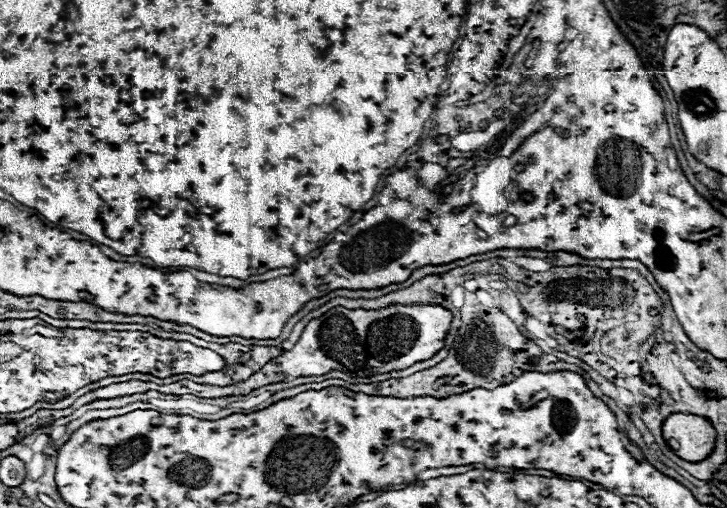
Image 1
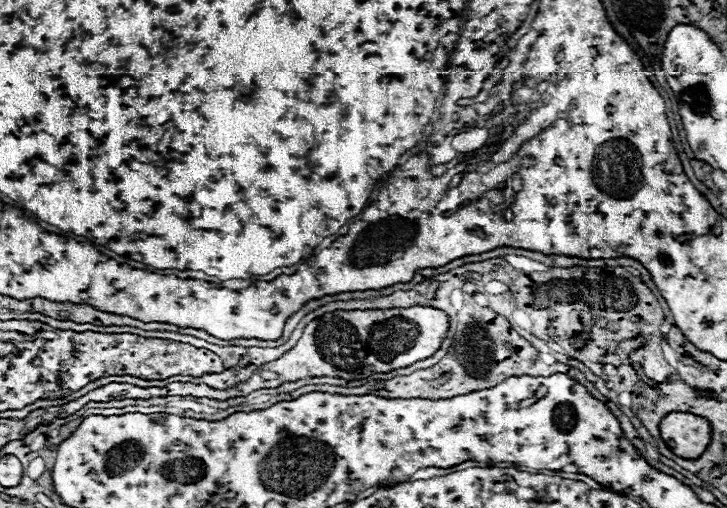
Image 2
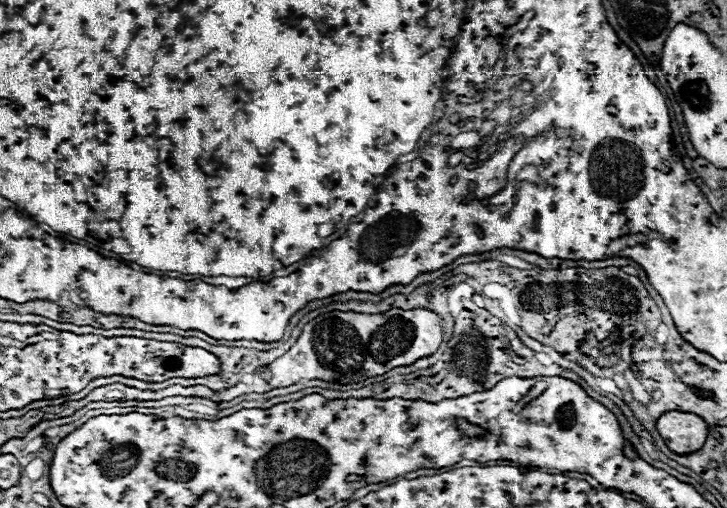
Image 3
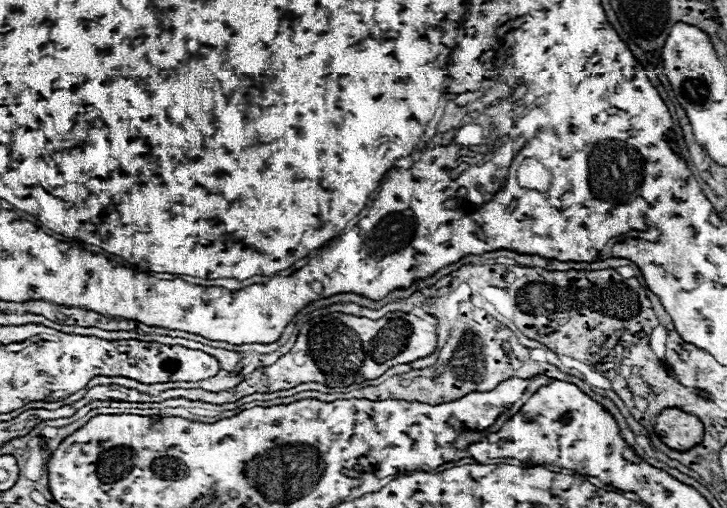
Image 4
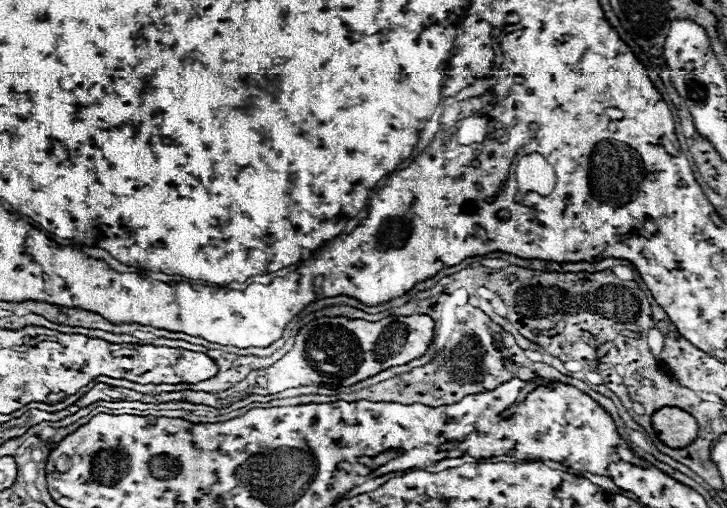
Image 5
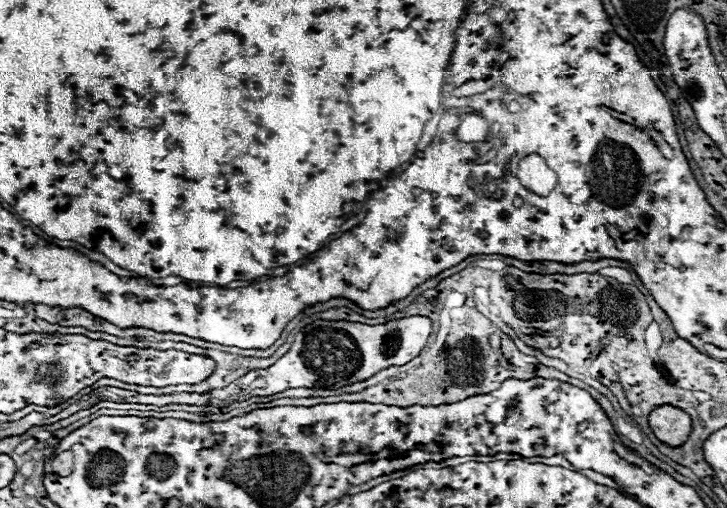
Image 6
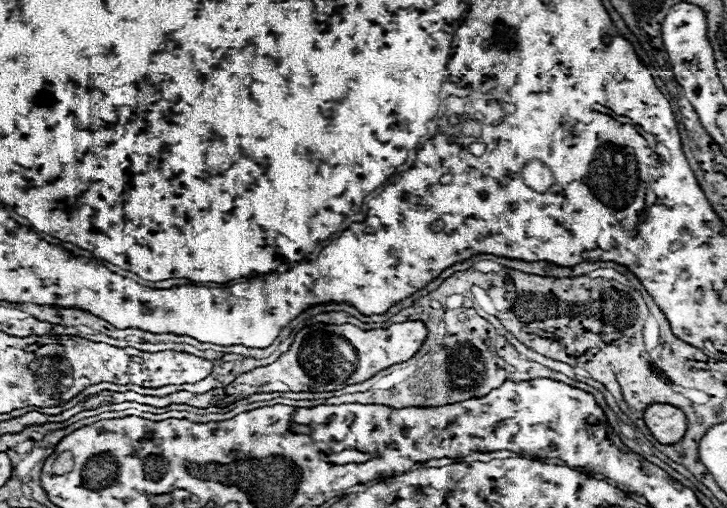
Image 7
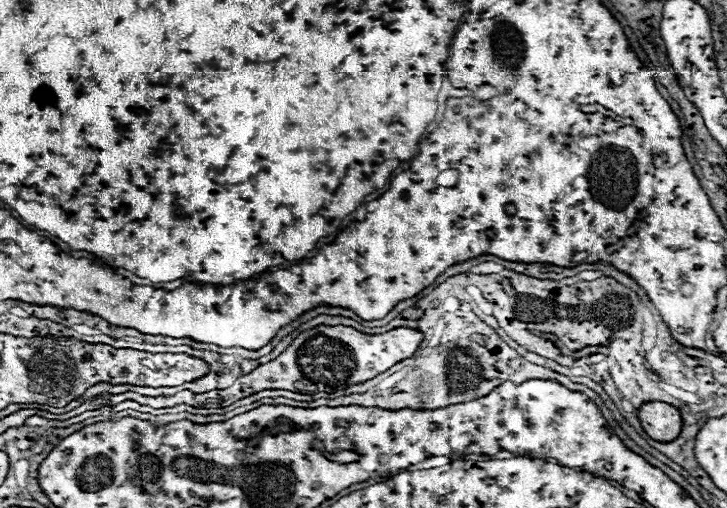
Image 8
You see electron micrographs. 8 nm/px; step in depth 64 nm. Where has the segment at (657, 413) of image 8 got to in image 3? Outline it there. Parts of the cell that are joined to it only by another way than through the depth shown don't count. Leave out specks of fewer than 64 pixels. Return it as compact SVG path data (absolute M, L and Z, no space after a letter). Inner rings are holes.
M680 410L662 414L656 428L666 446L676 454L692 454L700 450L708 438L708 424L700 416Z

